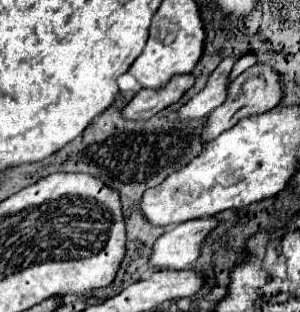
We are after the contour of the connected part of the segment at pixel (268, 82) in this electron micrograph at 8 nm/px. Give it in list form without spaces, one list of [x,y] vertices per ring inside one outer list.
[[[254,65],[250,69],[246,69],[240,77],[236,77],[230,87],[228,87],[228,97],[226,101],[208,115],[208,121],[206,121],[206,127],[202,129],[202,141],[212,141],[216,139],[222,131],[234,127],[240,119],[244,117],[252,117],[252,115],[260,115],[260,113],[266,113],[270,109],[274,109],[278,105],[282,97],[282,87],[280,87],[280,79],[278,79],[278,73],[272,71],[272,67],[268,65]]]

